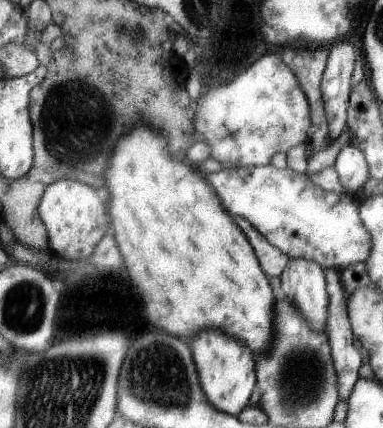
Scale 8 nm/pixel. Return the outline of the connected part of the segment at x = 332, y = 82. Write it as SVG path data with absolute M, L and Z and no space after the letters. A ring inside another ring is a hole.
M339 41L330 48L330 58L322 83L326 114L330 125L331 143L329 145L338 140L348 127L348 107L351 87L354 87L351 85L351 79L353 79L353 69L357 63L355 47Z

